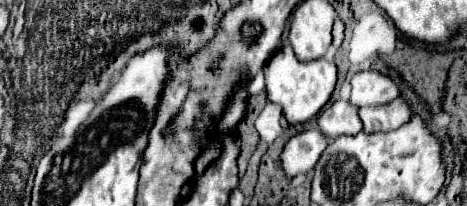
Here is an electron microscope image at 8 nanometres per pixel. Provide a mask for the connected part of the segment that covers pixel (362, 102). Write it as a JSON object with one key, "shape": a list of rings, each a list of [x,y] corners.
{"shape":[[[362,71],[362,73],[356,73],[350,81],[352,85],[352,93],[350,93],[350,105],[354,107],[378,107],[382,103],[390,103],[394,101],[400,91],[398,91],[398,85],[380,75],[380,73],[374,73],[374,71]]]}

